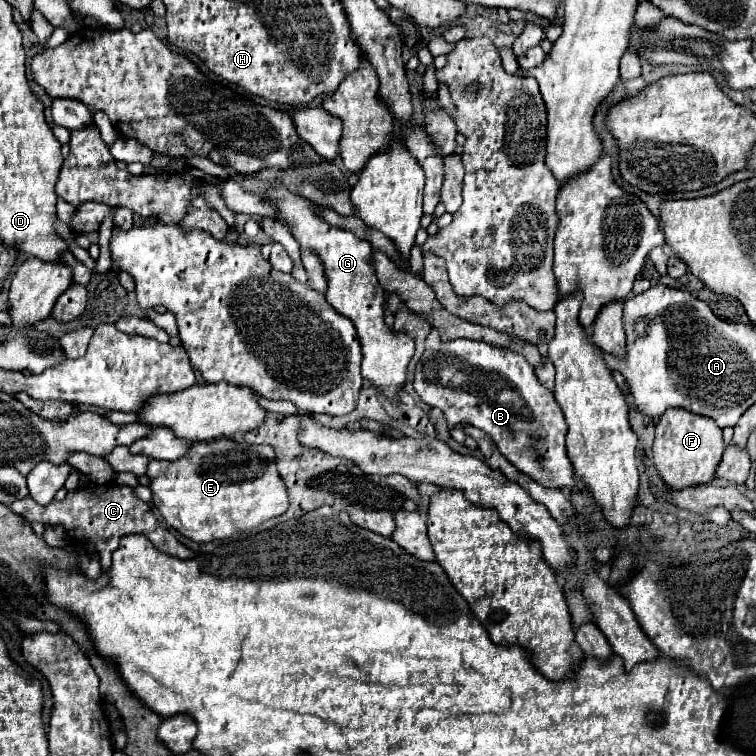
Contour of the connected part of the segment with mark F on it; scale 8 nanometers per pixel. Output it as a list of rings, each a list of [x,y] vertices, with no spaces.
[[[670,408],[656,426],[656,440],[652,450],[658,476],[666,482],[666,486],[670,486],[670,490],[700,486],[712,482],[716,468],[722,460],[722,430],[716,426],[712,418],[698,416],[682,408]]]

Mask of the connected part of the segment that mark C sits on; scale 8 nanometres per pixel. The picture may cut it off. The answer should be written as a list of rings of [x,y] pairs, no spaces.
[[[106,484],[106,486],[92,486],[92,490],[74,490],[68,492],[68,496],[60,502],[60,500],[52,500],[48,506],[40,506],[36,504],[30,496],[26,496],[24,500],[18,500],[10,506],[16,514],[20,514],[22,518],[30,520],[30,522],[42,522],[42,524],[62,524],[64,530],[68,532],[68,536],[74,536],[78,532],[78,538],[88,538],[94,546],[96,552],[100,554],[100,564],[102,570],[108,570],[112,564],[112,552],[118,548],[120,538],[126,534],[144,534],[150,542],[154,542],[154,546],[170,556],[178,556],[178,558],[192,558],[196,556],[196,552],[188,550],[184,544],[180,544],[168,530],[162,528],[162,536],[154,536],[156,530],[160,530],[156,516],[152,514],[150,506],[142,500],[138,500],[132,492],[132,488],[128,486],[116,486],[116,484]]]

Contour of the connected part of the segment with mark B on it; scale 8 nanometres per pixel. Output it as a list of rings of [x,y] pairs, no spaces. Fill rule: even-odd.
[[[452,340],[442,342],[438,350],[426,350],[416,366],[414,388],[418,396],[432,408],[440,408],[450,426],[472,424],[474,428],[484,430],[496,444],[500,454],[512,462],[520,472],[532,476],[536,482],[546,488],[568,488],[576,490],[578,482],[574,480],[574,468],[566,454],[566,432],[568,424],[564,420],[562,408],[554,400],[554,394],[546,390],[534,376],[534,368],[526,362],[524,356],[498,348],[486,342],[472,340]]]

